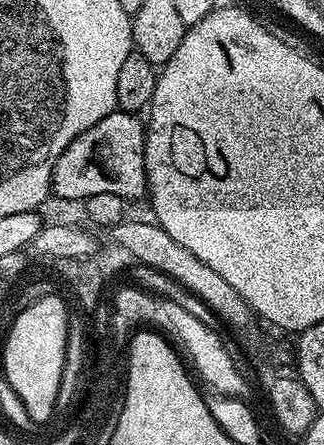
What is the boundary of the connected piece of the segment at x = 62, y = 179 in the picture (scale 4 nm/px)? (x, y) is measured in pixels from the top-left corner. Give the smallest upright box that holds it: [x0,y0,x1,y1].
[51,111,147,201]

